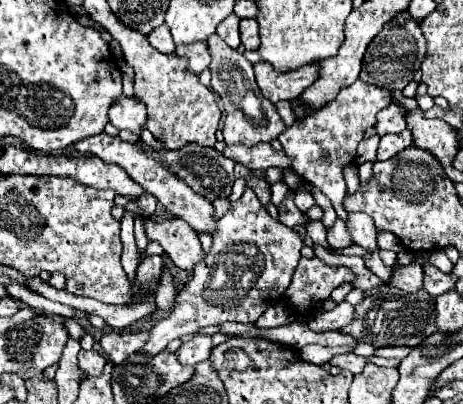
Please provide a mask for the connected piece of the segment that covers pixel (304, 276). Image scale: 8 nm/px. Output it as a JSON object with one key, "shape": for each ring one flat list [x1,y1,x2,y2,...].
{"shape":[[300,258,294,270,292,282,286,290,286,298,296,306,298,314,309,315,315,311,316,304,326,300,330,292,342,282,352,282,354,274,342,266,326,266,318,258]]}

